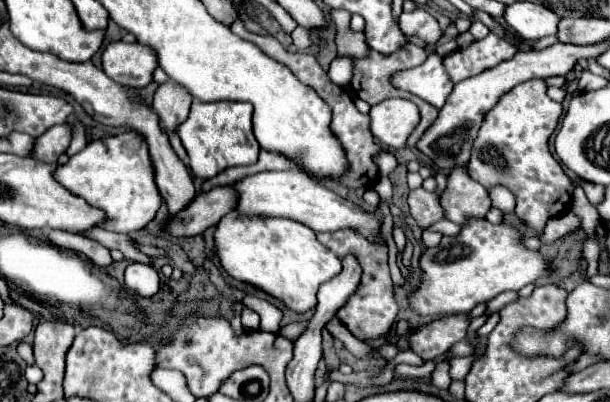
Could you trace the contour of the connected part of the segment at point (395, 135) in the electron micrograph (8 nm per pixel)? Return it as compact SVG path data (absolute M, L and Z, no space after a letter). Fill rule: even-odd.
M385 99L369 111L371 133L379 143L403 149L409 133L419 123L419 109L407 99Z

